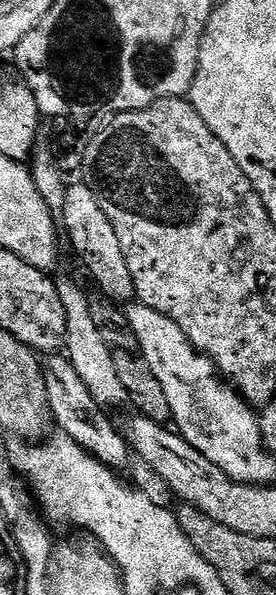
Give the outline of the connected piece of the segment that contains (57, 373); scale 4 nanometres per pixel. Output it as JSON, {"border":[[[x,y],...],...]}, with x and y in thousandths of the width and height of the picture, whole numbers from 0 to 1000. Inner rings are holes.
{"border":[[[178,598],[149,610],[156,625],[156,645],[170,645],[170,679],[192,694],[203,721],[239,729],[272,746],[286,746],[322,765],[362,773],[380,783],[413,793],[438,788],[475,771],[475,751],[457,731],[438,729],[409,718],[409,709],[391,703],[384,684],[359,681],[344,666],[315,659],[315,645],[272,625],[272,618],[250,610],[246,600]]]}

